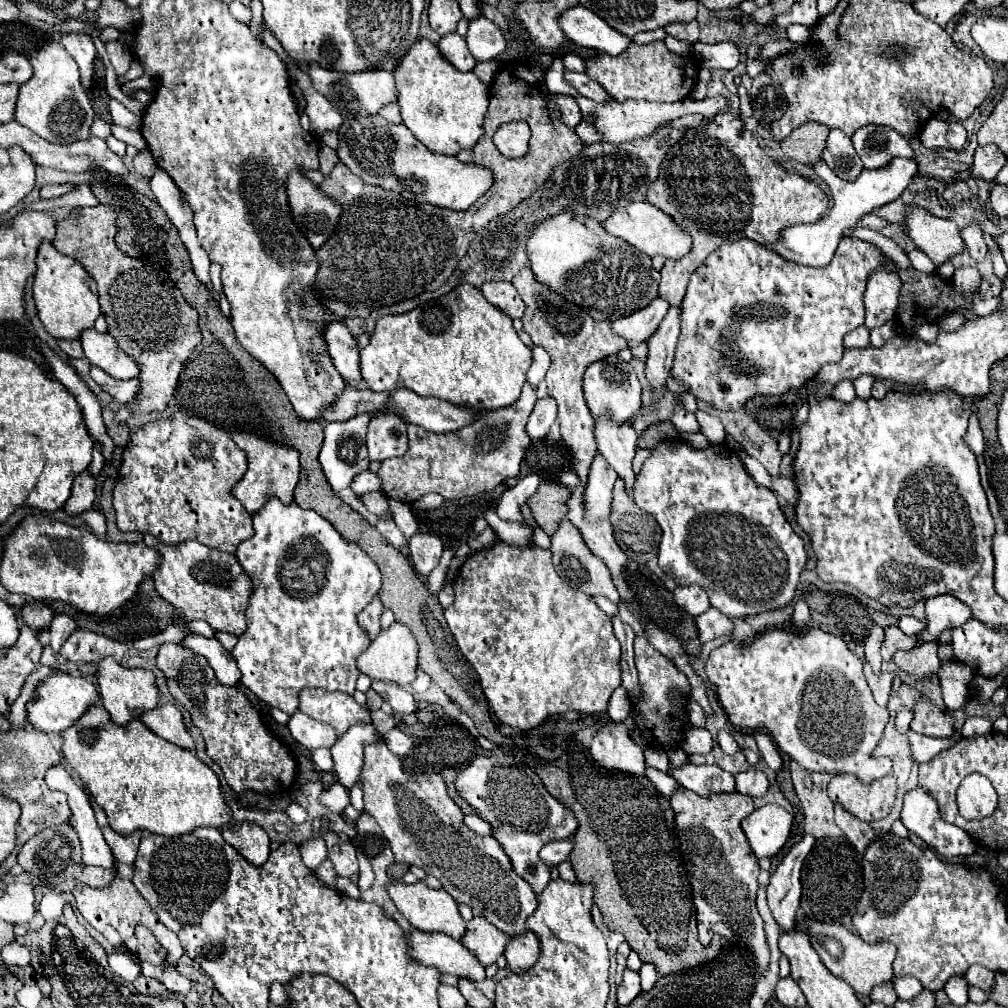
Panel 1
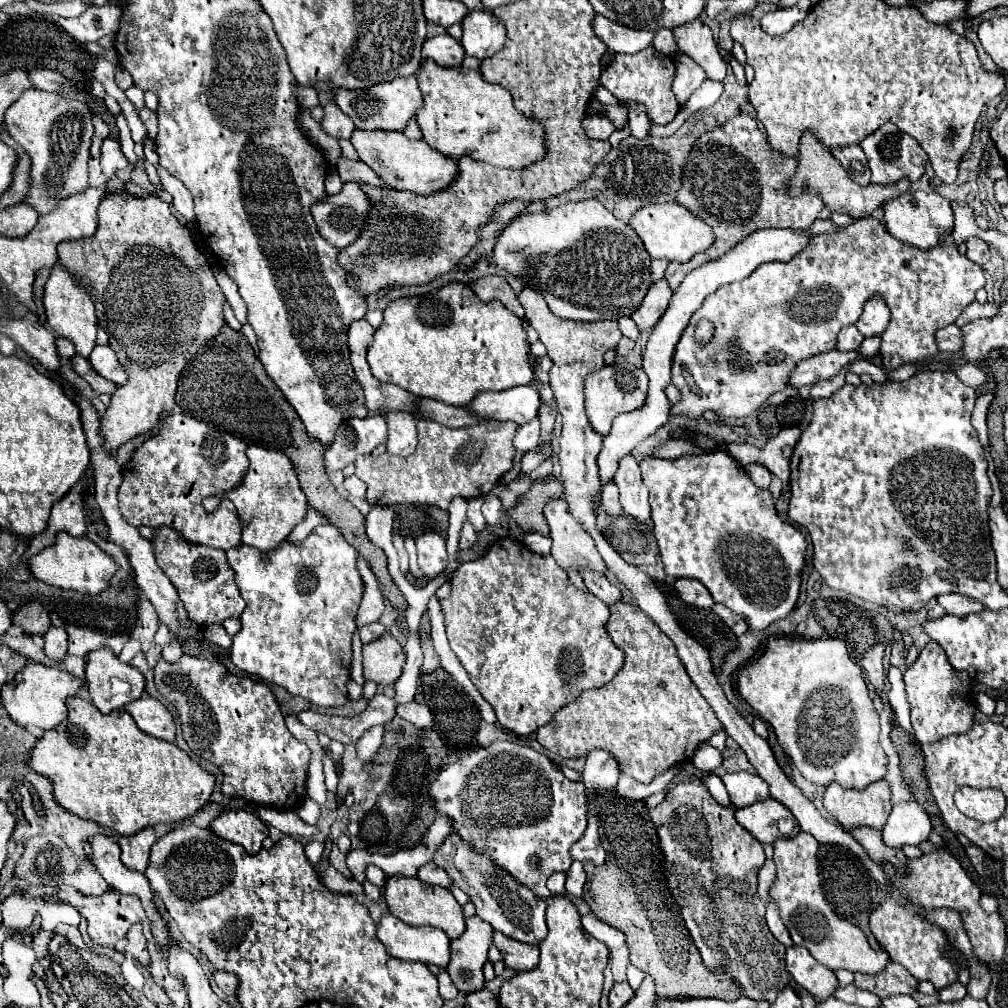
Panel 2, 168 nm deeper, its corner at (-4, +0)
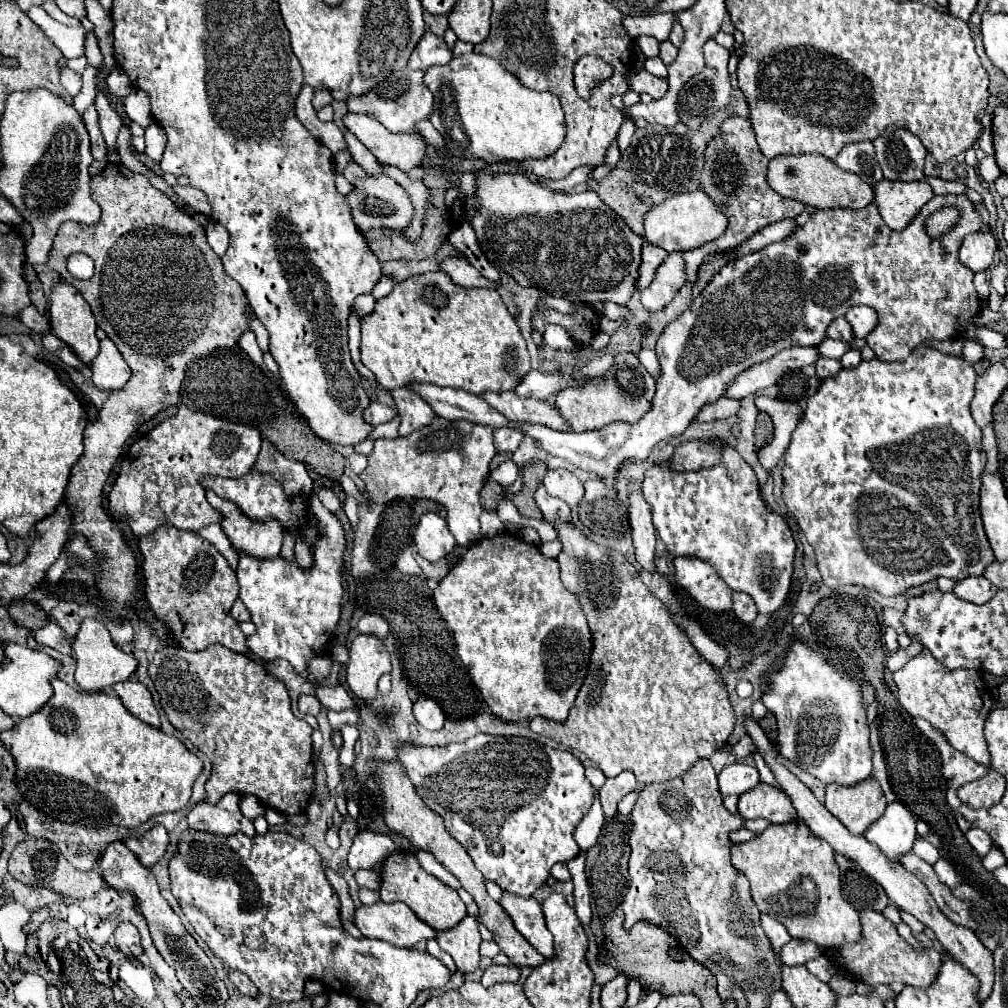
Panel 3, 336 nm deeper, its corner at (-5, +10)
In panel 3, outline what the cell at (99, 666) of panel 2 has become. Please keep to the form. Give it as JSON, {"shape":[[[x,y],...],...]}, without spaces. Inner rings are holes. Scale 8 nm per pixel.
{"shape":[[[85,618],[85,622],[81,622],[81,632],[77,632],[77,638],[73,640],[71,648],[73,648],[73,656],[77,660],[75,682],[79,684],[81,690],[103,690],[117,682],[125,682],[131,678],[131,674],[137,668],[137,660],[133,656],[125,654],[123,650],[119,650],[113,644],[111,634],[105,628],[105,624],[101,624],[99,620],[93,620],[93,618]]]}

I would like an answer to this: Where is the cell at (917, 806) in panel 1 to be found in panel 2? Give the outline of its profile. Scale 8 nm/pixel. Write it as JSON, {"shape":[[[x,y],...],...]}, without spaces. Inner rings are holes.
{"shape":[[[916,800],[900,802],[892,808],[892,814],[882,830],[884,842],[888,846],[904,846],[904,844],[920,844],[928,840],[934,826],[930,814]]]}

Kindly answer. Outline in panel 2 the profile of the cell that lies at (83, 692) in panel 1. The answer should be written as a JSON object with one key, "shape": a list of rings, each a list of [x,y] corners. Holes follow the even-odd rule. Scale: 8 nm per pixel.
{"shape":[[[28,664],[20,674],[16,674],[12,684],[6,684],[2,688],[2,704],[8,712],[8,716],[24,726],[24,728],[38,728],[38,730],[52,730],[58,728],[60,722],[68,718],[68,706],[66,700],[70,696],[76,696],[80,688],[84,688],[84,680],[72,678],[72,674],[56,668],[56,666],[44,666],[44,664]]]}

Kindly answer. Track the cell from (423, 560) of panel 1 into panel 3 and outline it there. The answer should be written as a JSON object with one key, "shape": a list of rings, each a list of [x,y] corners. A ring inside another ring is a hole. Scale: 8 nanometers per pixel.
{"shape":[[[435,512],[421,516],[419,526],[413,534],[413,542],[421,558],[429,562],[437,562],[445,558],[455,548],[455,538],[447,528],[447,522],[439,518]]]}

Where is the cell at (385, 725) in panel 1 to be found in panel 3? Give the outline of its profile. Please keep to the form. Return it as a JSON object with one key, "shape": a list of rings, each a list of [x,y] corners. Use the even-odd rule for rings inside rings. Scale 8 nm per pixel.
{"shape":[[[301,694],[301,696],[299,696],[299,710],[305,712],[305,714],[313,714],[313,716],[317,716],[317,714],[321,712],[321,702],[317,700],[317,696]]]}

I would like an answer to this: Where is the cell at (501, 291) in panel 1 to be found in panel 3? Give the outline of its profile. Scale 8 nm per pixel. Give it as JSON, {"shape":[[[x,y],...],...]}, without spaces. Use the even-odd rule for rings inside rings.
{"shape":[[[447,256],[441,260],[441,270],[445,274],[449,274],[449,278],[453,280],[453,284],[463,286],[463,288],[495,288],[495,284],[491,280],[485,280],[465,258],[461,256]]]}

